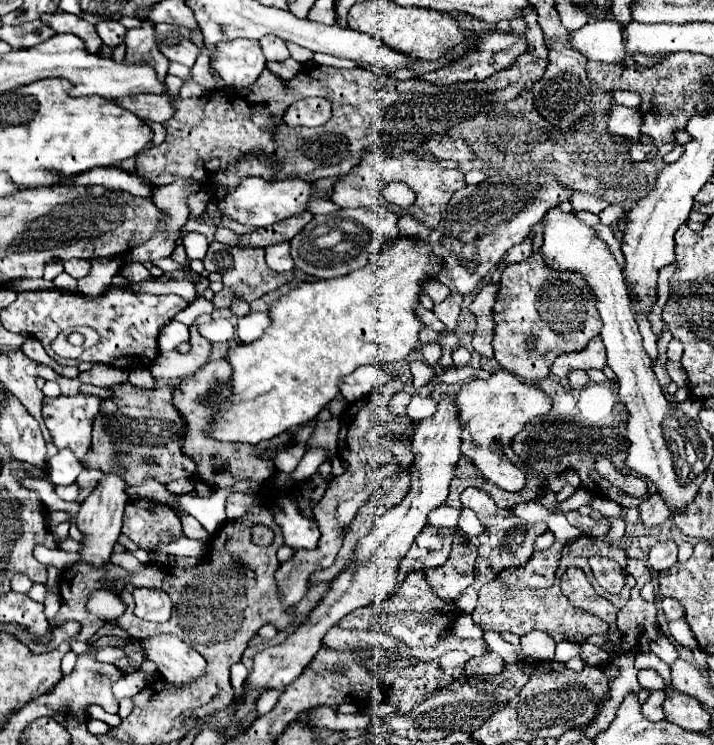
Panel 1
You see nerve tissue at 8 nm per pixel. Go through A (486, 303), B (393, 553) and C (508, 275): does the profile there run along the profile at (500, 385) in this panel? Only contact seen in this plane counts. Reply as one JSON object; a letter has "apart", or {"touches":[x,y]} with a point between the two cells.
{"A":"apart","B":{"touches":[460,425]},"C":{"touches":[517,376]}}

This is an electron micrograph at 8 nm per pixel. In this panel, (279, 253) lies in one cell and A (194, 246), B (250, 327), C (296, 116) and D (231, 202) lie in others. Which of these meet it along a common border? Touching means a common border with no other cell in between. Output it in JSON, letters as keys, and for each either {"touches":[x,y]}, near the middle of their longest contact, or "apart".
{"A":"apart","B":"apart","C":"apart","D":"apart"}

